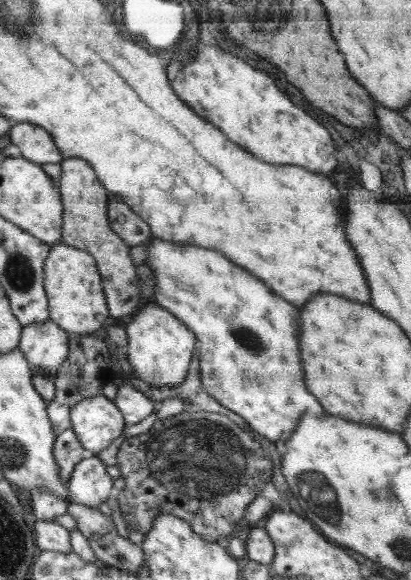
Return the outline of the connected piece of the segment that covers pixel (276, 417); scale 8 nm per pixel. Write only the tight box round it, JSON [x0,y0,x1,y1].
[143,237,325,442]

